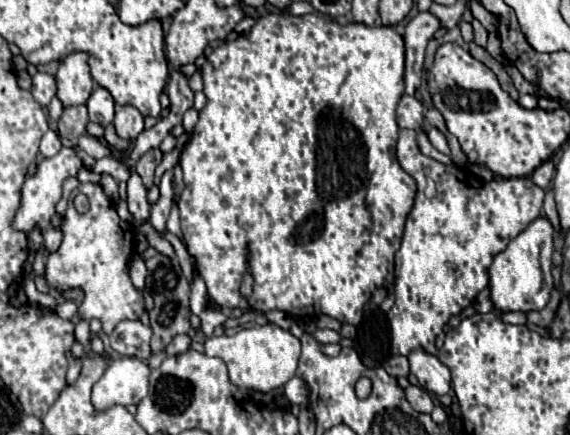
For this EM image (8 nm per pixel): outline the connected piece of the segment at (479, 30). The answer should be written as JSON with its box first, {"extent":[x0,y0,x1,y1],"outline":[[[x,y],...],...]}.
{"extent":[471,19,488,48],"outline":[[[474,19],[474,21],[471,22],[471,25],[474,31],[474,42],[478,44],[479,46],[482,46],[485,48],[485,46],[487,45],[487,40],[488,40],[487,30],[476,19]]]}

